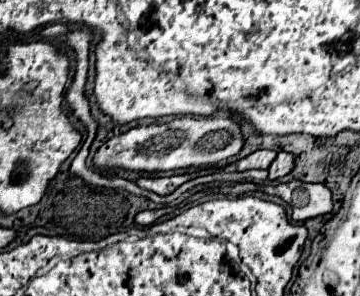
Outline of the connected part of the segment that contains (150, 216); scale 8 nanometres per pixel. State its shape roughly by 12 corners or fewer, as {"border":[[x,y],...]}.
{"border":[[141,211],[135,217],[137,225],[153,225],[163,211]]}

